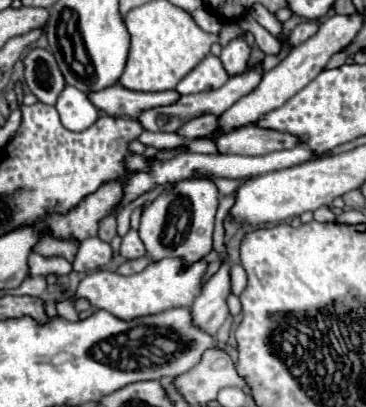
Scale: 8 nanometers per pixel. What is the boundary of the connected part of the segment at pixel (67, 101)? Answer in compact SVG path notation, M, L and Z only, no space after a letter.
M66 86L64 94L60 94L56 102L56 110L62 124L72 132L82 132L90 128L100 114L100 110L90 102L90 98L74 86Z

